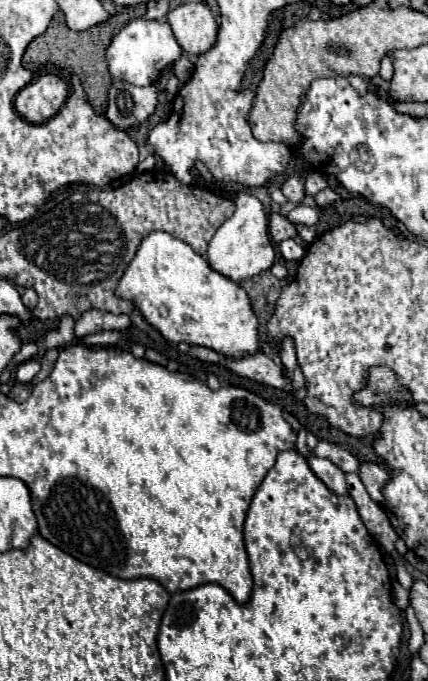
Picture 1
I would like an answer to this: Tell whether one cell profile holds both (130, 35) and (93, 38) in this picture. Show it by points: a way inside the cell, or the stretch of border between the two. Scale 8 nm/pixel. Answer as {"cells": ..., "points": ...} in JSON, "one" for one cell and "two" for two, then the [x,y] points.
{"cells":"two","points":[[112,81],[105,54],[107,48],[110,46],[110,43],[112,42],[112,39],[131,21]]}

